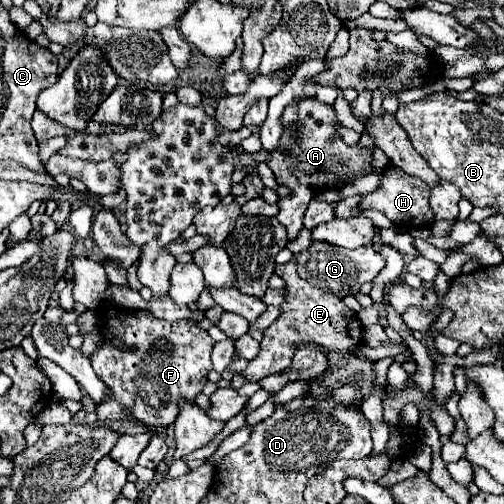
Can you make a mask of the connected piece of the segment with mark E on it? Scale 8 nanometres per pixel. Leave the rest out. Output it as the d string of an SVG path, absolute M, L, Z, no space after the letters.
M292 261L278 265L276 273L286 281L286 301L280 305L280 317L264 331L264 339L260 343L260 353L256 359L250 361L250 365L242 371L246 381L258 381L266 375L284 371L294 355L294 343L308 341L320 345L328 359L330 369L324 373L324 381L318 383L312 391L314 397L332 397L346 405L360 405L362 399L372 389L372 363L360 357L352 357L352 349L362 345L362 327L360 321L354 319L356 313L350 311L340 297L324 293L322 289L312 287L308 281L300 279L296 273L296 265Z

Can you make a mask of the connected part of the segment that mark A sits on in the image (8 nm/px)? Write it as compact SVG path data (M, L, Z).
M316 97L308 99L308 101L310 101L308 103L310 111L300 111L298 121L290 123L280 137L278 145L284 147L284 153L274 149L274 151L270 151L270 157L266 161L268 167L274 171L278 185L290 189L290 195L278 201L280 213L276 215L282 221L282 225L286 227L290 241L302 229L302 219L304 219L304 211L310 203L310 193L324 189L324 187L348 185L364 175L378 173L376 167L372 165L374 149L366 149L360 143L356 143L356 145L344 143L342 135L336 129L336 125L340 121L338 121L334 107L320 103Z

